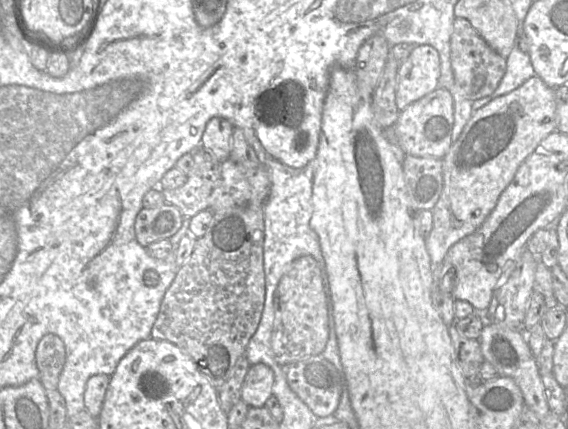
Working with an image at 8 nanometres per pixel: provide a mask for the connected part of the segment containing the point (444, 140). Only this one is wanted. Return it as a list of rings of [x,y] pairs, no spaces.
[[[445,88],[433,92],[411,103],[400,111],[394,124],[399,146],[406,155],[443,159],[453,144],[454,100]]]

